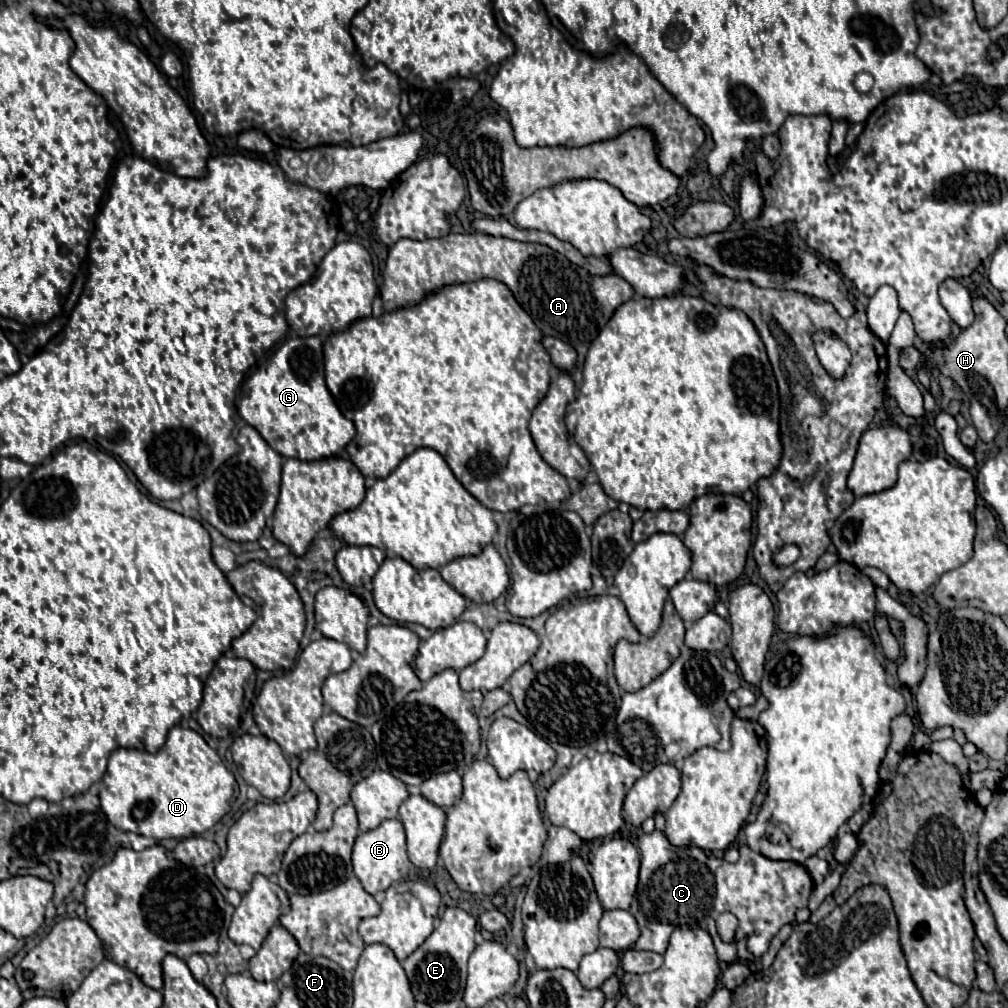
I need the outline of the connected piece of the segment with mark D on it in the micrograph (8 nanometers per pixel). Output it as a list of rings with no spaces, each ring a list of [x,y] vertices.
[[[174,726],[164,746],[154,754],[128,748],[116,748],[110,754],[100,804],[108,820],[120,830],[156,840],[180,840],[212,828],[232,808],[234,784],[232,772],[198,732]]]

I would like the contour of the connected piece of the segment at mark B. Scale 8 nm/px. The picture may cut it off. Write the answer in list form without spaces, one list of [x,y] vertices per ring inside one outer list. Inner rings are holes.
[[[384,820],[378,828],[358,834],[352,850],[352,866],[354,874],[358,876],[368,894],[376,894],[378,890],[386,890],[394,882],[400,882],[410,870],[410,860],[406,854],[406,836],[400,820]]]

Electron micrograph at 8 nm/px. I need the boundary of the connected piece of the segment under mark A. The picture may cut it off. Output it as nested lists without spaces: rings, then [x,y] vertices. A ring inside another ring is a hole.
[[[446,234],[442,238],[428,240],[398,240],[386,260],[384,284],[380,290],[386,310],[398,310],[404,306],[418,304],[426,294],[446,286],[472,282],[480,278],[494,278],[504,282],[518,304],[530,314],[534,324],[546,334],[572,344],[578,352],[578,362],[582,362],[588,344],[598,336],[600,328],[608,322],[608,316],[634,296],[634,288],[616,274],[592,276],[582,266],[572,264],[566,256],[544,244],[518,242],[510,238],[494,238],[484,234],[484,248],[478,244],[476,234]],[[576,280],[576,292],[574,292]]]

